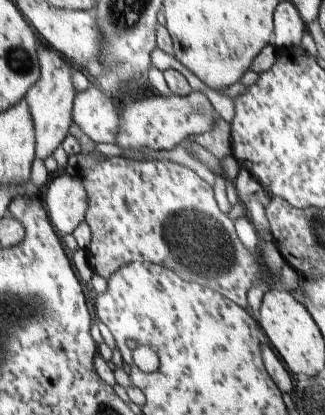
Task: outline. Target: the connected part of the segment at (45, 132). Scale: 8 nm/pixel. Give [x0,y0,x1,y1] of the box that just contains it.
[25,46,74,161]

